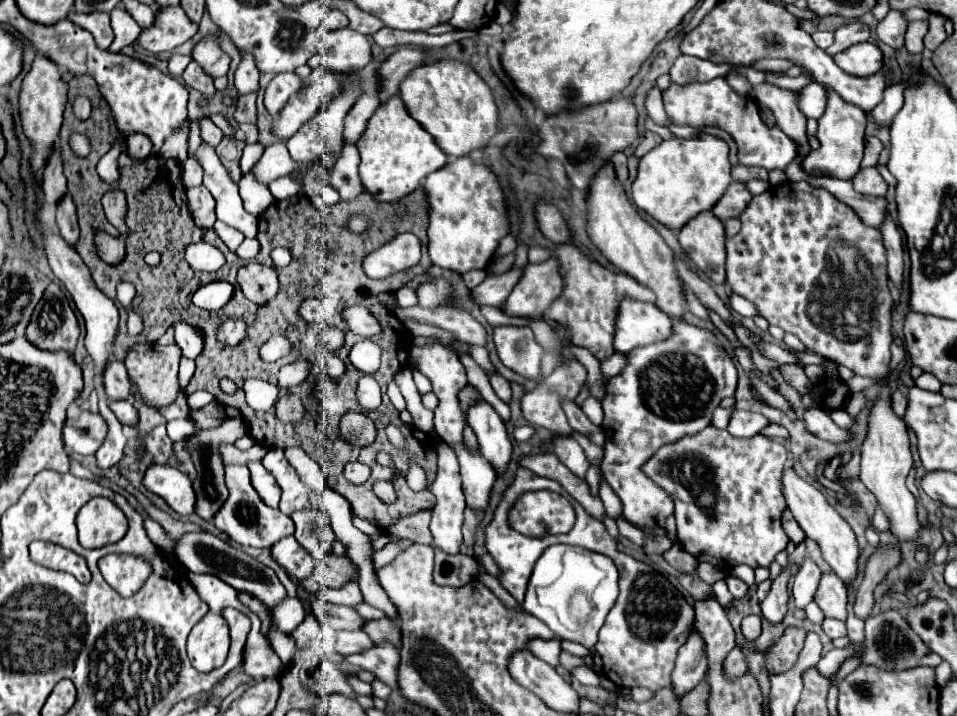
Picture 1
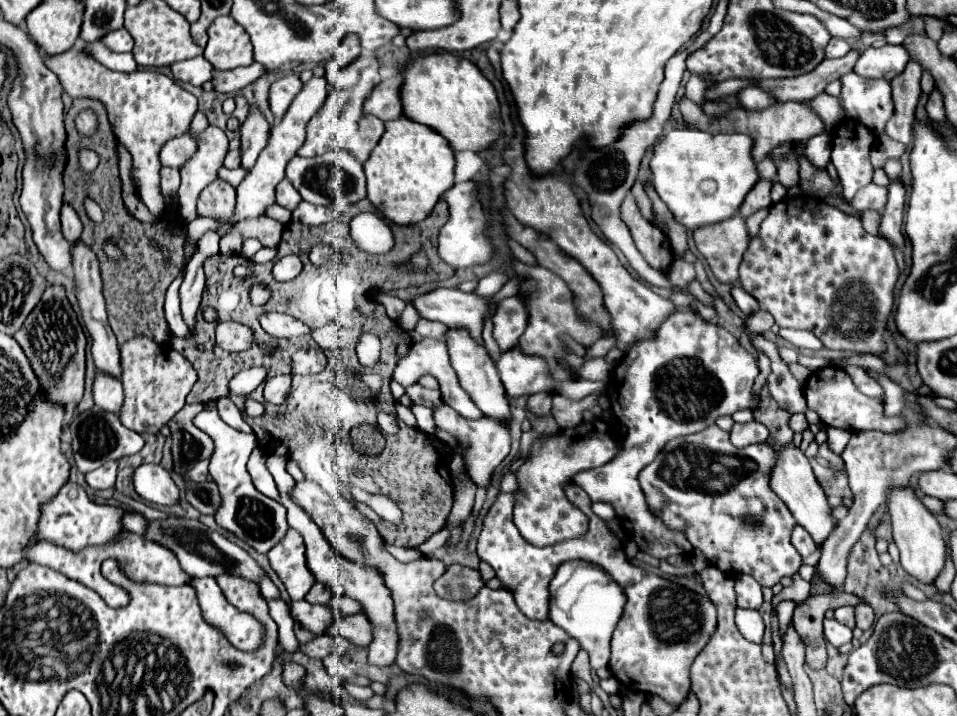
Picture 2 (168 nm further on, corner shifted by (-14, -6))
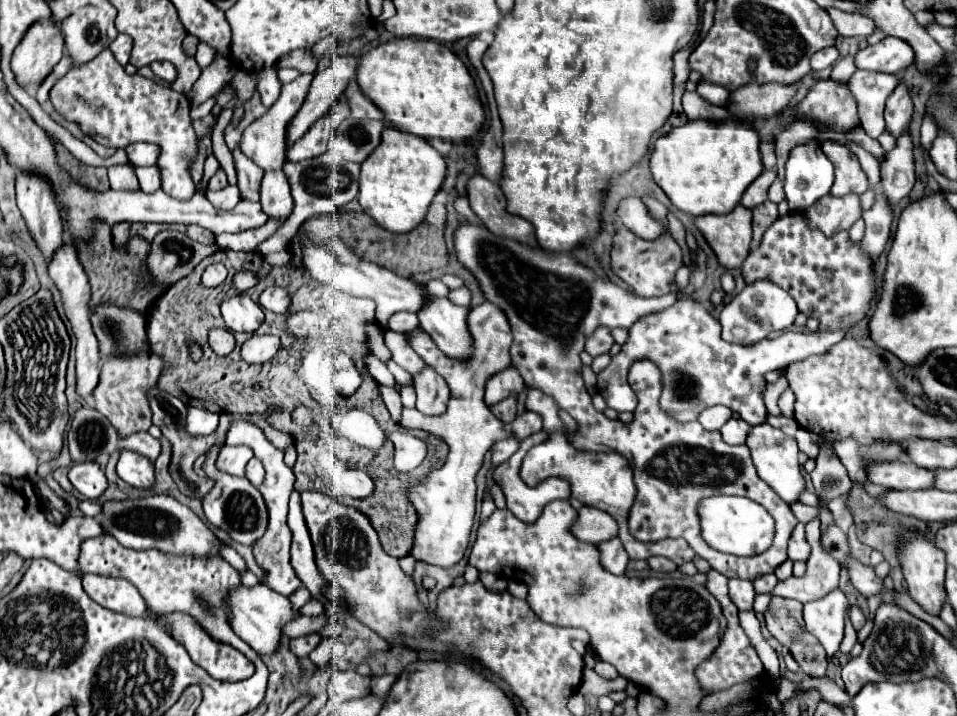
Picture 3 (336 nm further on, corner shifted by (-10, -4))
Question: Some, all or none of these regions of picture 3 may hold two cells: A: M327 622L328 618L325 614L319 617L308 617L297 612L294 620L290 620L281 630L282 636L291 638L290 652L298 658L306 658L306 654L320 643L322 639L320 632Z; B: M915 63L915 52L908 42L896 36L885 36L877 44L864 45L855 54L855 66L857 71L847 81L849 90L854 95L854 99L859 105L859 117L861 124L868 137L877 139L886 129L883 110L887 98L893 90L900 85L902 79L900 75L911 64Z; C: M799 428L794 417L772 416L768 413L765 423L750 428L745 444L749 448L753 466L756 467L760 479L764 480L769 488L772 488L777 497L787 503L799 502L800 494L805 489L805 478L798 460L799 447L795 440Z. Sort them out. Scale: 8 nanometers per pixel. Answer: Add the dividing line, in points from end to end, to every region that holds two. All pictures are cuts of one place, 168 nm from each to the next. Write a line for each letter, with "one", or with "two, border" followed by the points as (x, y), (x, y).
A: two, border (319, 633), (308, 633), (291, 639)
B: two, border (857, 69), (882, 71), (899, 76)
C: two, border (765, 423), (769, 423), (773, 427), (777, 427), (794, 437)

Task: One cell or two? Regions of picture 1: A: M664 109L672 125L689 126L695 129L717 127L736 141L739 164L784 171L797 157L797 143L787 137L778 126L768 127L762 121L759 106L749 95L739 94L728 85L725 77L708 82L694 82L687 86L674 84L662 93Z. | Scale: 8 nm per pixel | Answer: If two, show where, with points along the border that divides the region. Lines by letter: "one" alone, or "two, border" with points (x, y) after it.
A: one

